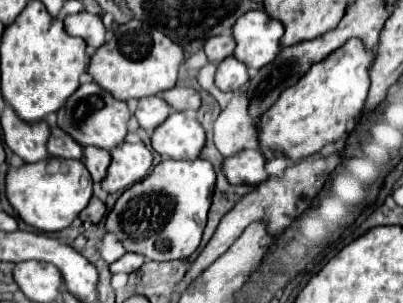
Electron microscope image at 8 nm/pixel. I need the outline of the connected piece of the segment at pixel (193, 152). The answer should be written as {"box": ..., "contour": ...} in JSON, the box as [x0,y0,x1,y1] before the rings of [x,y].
{"box":[151,113,205,159],"contour":[[[171,113],[151,135],[151,147],[169,159],[195,159],[205,145],[205,131],[191,113]]]}

